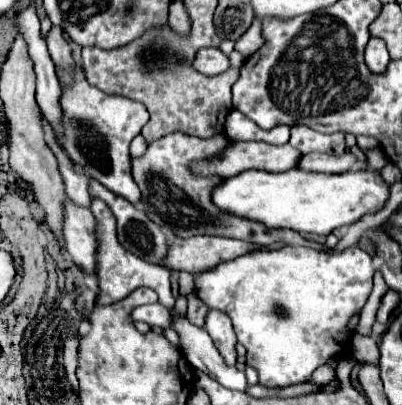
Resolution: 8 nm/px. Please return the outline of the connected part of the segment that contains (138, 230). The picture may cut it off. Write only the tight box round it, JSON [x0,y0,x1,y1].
[89,180,167,264]

